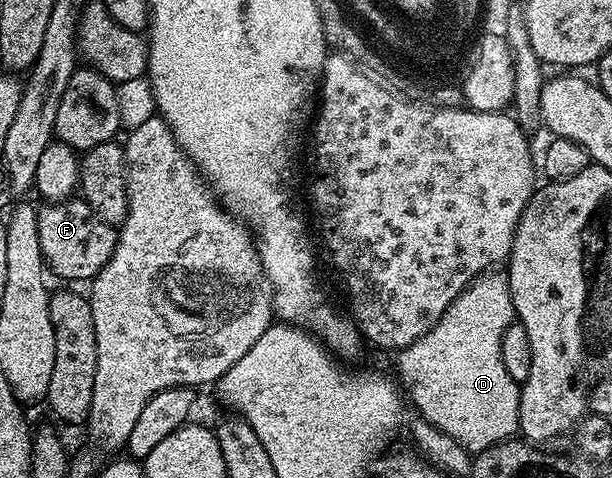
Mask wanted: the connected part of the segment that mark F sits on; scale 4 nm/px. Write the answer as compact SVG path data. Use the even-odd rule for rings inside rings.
M56 201L39 212L37 221L41 253L47 266L64 279L91 281L103 270L116 252L118 231L113 224L104 223L83 201Z

